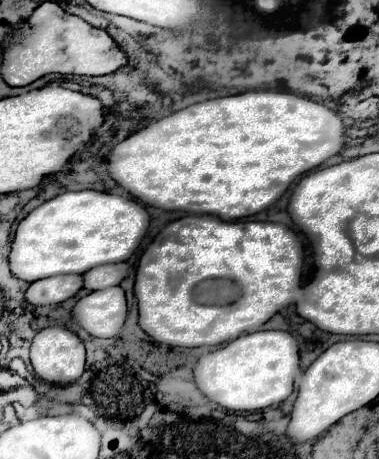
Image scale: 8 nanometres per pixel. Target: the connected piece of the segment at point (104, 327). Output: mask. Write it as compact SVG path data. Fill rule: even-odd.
M110 287L80 297L72 307L72 319L92 337L116 337L126 321L126 311L122 287Z

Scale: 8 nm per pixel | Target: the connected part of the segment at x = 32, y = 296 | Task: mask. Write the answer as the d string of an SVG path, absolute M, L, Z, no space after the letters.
M68 275L68 277L50 277L44 281L30 283L26 289L26 301L34 307L56 305L70 297L74 297L82 289L82 275Z

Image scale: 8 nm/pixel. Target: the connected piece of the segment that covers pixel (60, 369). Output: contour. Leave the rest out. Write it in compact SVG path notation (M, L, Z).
M46 327L32 341L30 361L42 381L68 385L84 373L84 343L66 327Z

